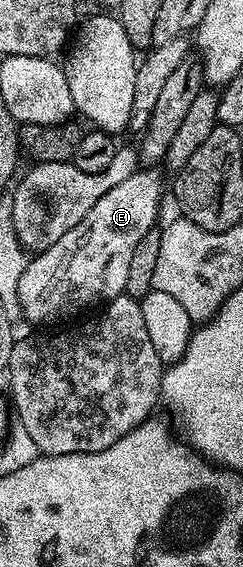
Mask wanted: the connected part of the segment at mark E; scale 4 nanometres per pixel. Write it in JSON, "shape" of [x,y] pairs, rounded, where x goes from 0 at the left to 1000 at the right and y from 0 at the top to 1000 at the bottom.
{"shape":[[[576,298],[527,312],[527,319],[494,319],[477,333],[444,333],[379,370],[362,383],[329,390],[230,432],[152,444],[111,462],[91,476],[82,503],[74,504],[74,536],[91,547],[86,561],[123,570],[173,570],[156,573],[222,573],[235,563],[272,563],[284,556],[317,552],[333,541],[370,541],[383,534],[432,538],[481,520],[514,515],[514,497],[527,494],[527,467],[539,466],[547,439],[580,423],[593,411],[638,400],[650,388],[650,356],[667,351],[667,309],[650,298]]]}

